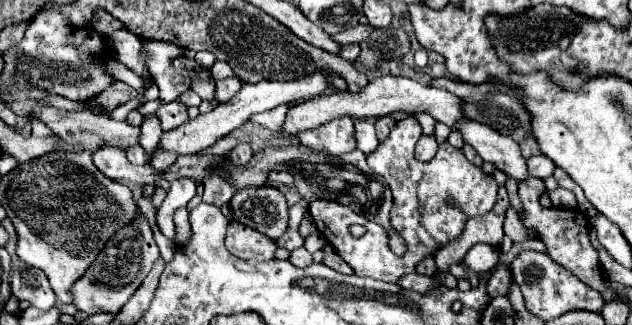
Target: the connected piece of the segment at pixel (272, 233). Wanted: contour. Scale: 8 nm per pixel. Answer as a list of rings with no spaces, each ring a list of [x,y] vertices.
[[[274,186],[238,190],[230,200],[230,208],[234,210],[236,222],[258,230],[272,240],[280,238],[288,228],[286,198]]]

